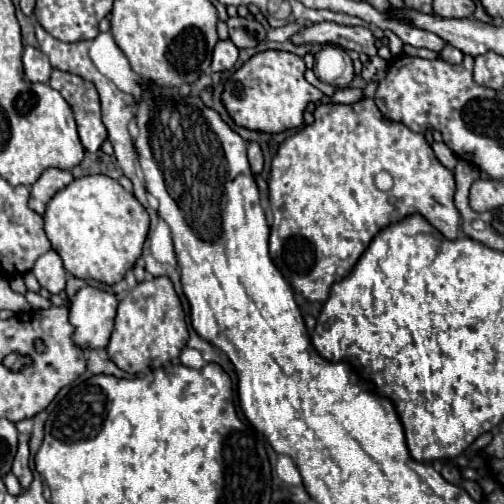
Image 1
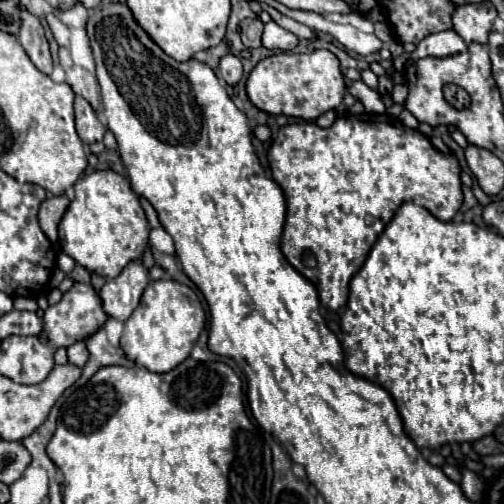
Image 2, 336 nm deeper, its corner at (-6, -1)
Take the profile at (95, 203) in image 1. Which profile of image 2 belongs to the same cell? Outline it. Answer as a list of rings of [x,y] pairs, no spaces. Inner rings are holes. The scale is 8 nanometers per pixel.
[[[112,170],[82,176],[74,184],[74,190],[76,198],[70,202],[62,222],[58,224],[60,246],[86,270],[114,278],[126,264],[140,260],[148,244],[150,226],[138,196],[132,192],[126,178]]]

